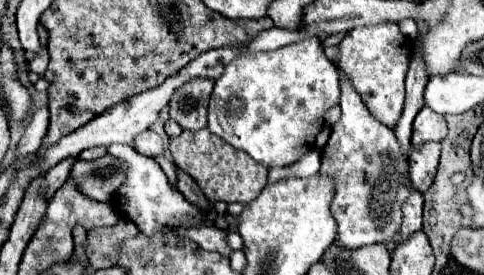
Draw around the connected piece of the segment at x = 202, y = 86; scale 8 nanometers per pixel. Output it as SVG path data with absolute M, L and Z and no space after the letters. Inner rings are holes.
M190 80L184 84L170 100L170 118L174 118L184 130L204 128L212 88L212 80Z

